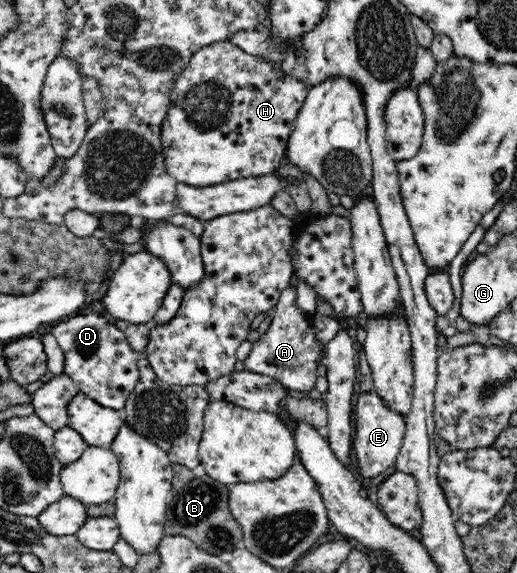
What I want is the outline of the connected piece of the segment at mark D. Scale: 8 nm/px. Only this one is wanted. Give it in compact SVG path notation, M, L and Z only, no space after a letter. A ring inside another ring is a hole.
M97 306L61 319L58 324L50 333L63 349L64 373L73 379L79 392L104 408L122 412L129 393L139 382L138 360L141 354L132 349L124 331Z

